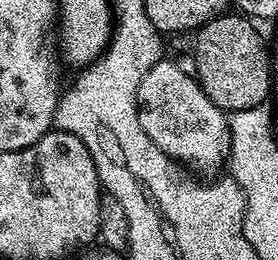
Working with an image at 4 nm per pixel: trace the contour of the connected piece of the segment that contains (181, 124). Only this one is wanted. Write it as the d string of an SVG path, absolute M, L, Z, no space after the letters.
M162 57L155 66L147 69L143 81L137 86L139 125L145 130L147 137L151 137L151 141L155 141L155 145L159 145L159 149L163 149L163 153L167 153L167 157L182 168L190 167L193 171L224 168L229 153L229 120L226 112L220 111L209 100L196 78L188 70L186 71L179 64L172 63L169 57Z

